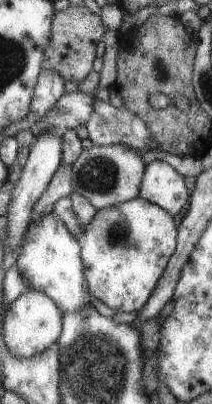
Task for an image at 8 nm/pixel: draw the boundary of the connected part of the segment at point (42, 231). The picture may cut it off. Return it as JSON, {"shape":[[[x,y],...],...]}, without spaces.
{"shape":[[[51,212],[32,223],[27,244],[17,261],[20,275],[28,287],[44,292],[62,311],[72,313],[91,306],[91,294],[83,275],[81,242],[72,237],[62,221],[56,219]]]}

